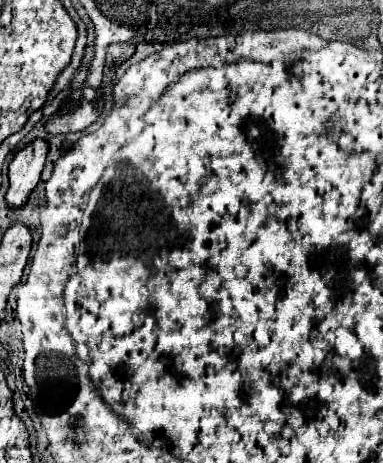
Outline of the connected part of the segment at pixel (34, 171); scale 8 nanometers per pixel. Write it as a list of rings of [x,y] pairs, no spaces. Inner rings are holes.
[[[36,138],[26,144],[10,162],[8,178],[10,186],[6,192],[8,206],[22,206],[28,194],[40,182],[40,172],[44,168],[48,154],[48,142],[44,138]]]

